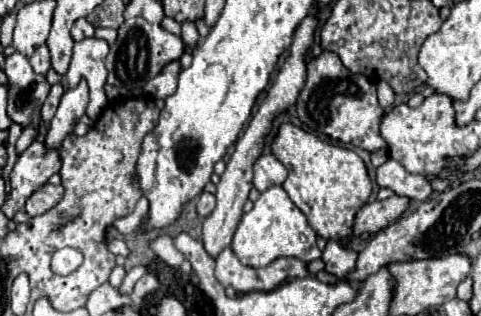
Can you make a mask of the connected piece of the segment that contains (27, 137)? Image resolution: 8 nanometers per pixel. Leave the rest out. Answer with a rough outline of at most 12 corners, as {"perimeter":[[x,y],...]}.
{"perimeter":[[26,128],[16,142],[18,156],[38,136],[36,130]]}

